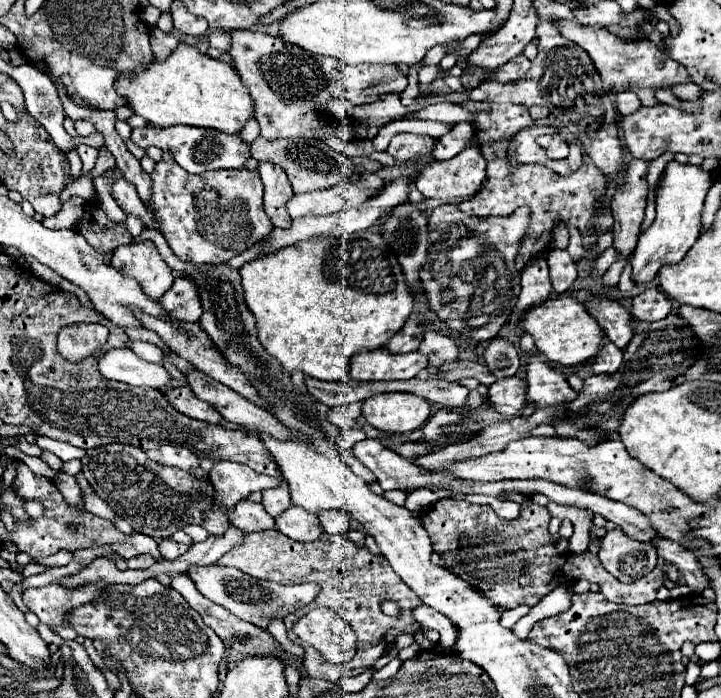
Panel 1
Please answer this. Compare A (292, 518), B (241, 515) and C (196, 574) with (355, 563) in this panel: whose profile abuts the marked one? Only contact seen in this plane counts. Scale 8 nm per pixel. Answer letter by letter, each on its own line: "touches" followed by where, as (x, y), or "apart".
A: touches (296, 539)
B: touches (259, 531)
C: touches (277, 583)

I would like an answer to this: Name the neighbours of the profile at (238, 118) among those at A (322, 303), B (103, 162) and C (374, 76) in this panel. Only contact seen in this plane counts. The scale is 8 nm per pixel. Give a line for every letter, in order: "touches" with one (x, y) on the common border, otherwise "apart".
A: apart
B: apart
C: touches (246, 88)

